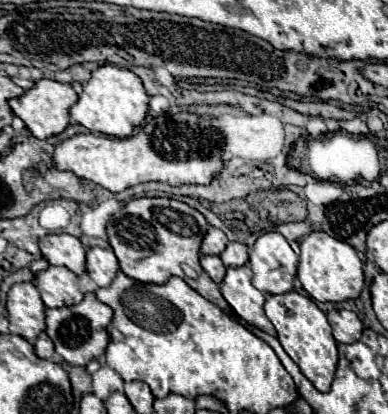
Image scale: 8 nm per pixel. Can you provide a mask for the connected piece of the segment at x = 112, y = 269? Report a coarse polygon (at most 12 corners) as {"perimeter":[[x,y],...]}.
{"perimeter":[[106,248],[86,250],[86,274],[110,286],[118,260]]}

